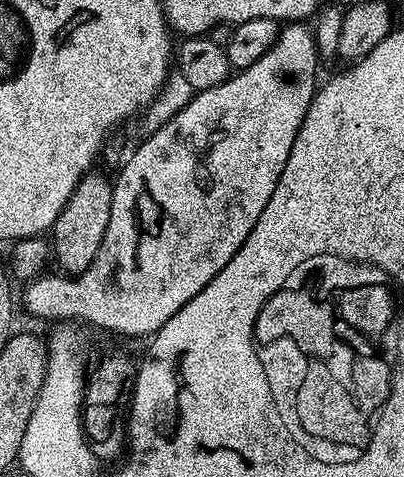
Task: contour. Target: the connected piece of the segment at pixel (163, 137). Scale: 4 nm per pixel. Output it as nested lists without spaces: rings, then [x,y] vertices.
[[[290,21],[279,30],[278,40],[272,45],[272,49],[268,53],[264,53],[264,57],[260,57],[260,61],[256,61],[252,65],[241,68],[237,73],[231,74],[229,79],[225,79],[220,85],[216,85],[207,91],[199,91],[188,101],[188,105],[184,105],[184,109],[180,109],[172,118],[167,121],[162,127],[153,128],[149,132],[150,136],[135,149],[130,155],[130,160],[122,167],[122,172],[118,175],[118,180],[113,180],[114,196],[112,197],[111,205],[111,220],[108,223],[107,232],[104,234],[103,243],[99,247],[99,251],[95,255],[95,259],[91,261],[84,271],[77,277],[63,277],[58,275],[41,274],[25,284],[26,292],[22,295],[22,303],[20,299],[20,307],[27,311],[28,314],[34,315],[38,311],[38,299],[43,299],[46,302],[46,315],[50,319],[58,319],[54,321],[78,321],[74,319],[84,319],[88,323],[92,323],[96,327],[100,327],[104,331],[119,331],[122,335],[146,335],[145,337],[153,336],[154,332],[160,330],[169,319],[181,309],[185,303],[192,301],[192,297],[196,297],[196,293],[200,293],[200,289],[204,289],[204,285],[208,285],[208,281],[212,281],[212,277],[216,277],[216,273],[220,273],[220,269],[224,269],[224,265],[228,265],[228,261],[232,261],[232,257],[240,249],[240,245],[244,245],[244,241],[248,237],[248,233],[252,233],[252,225],[256,225],[256,221],[260,221],[260,213],[264,213],[264,205],[268,205],[268,201],[272,197],[272,193],[276,189],[276,185],[280,181],[280,173],[284,173],[284,165],[288,165],[288,153],[292,153],[292,141],[296,141],[296,133],[300,133],[300,125],[304,121],[304,117],[308,113],[310,103],[314,99],[316,90],[316,82],[314,78],[318,75],[318,65],[320,66],[320,58],[318,55],[317,43],[314,40],[313,30],[302,21]]]

